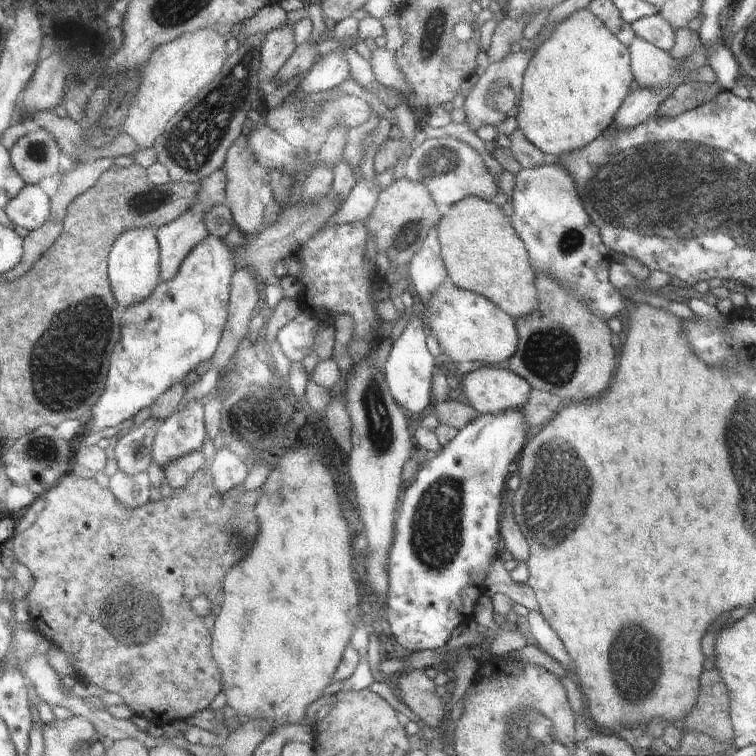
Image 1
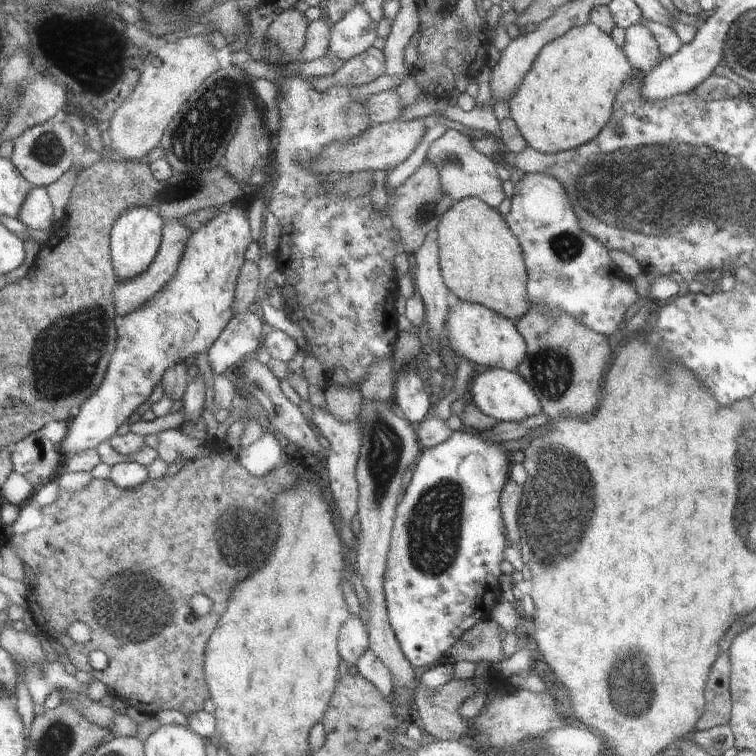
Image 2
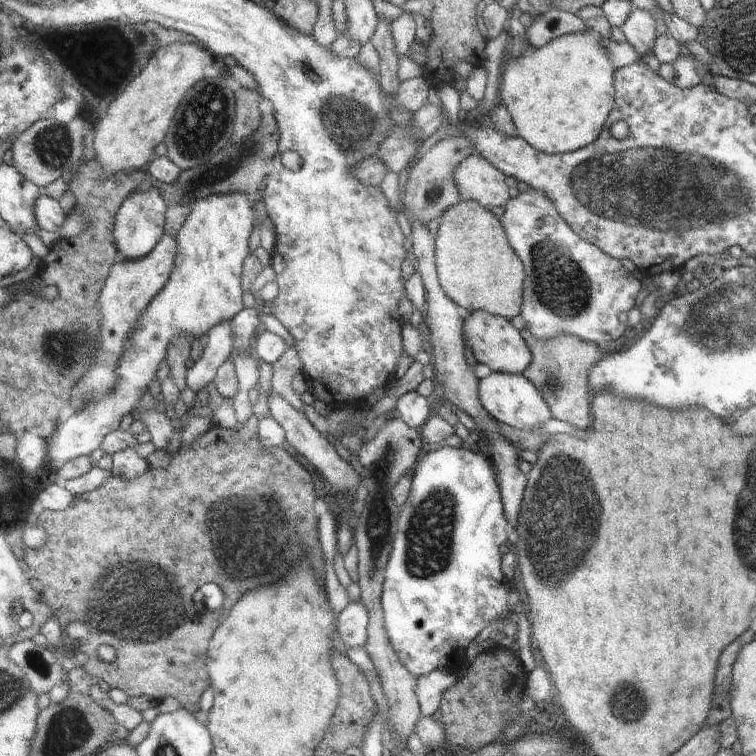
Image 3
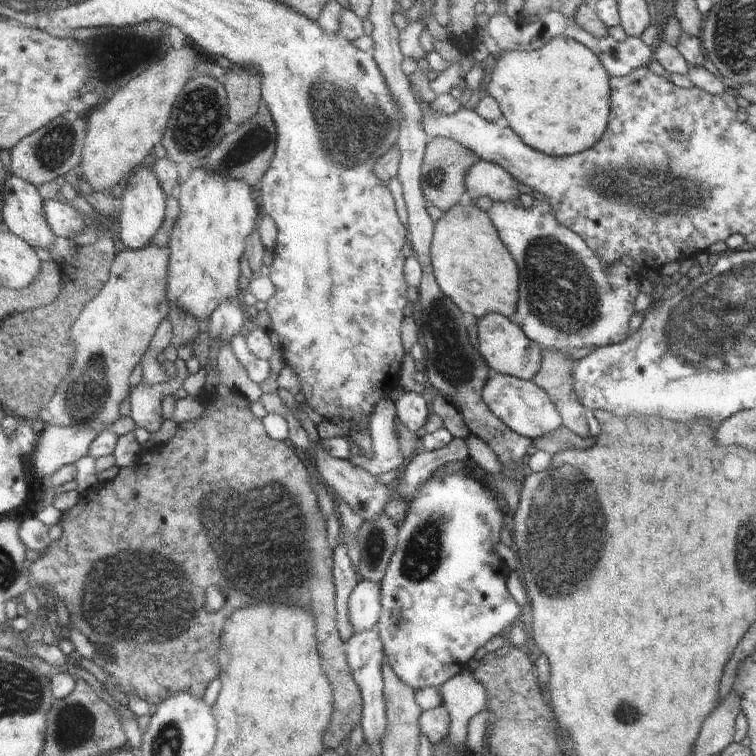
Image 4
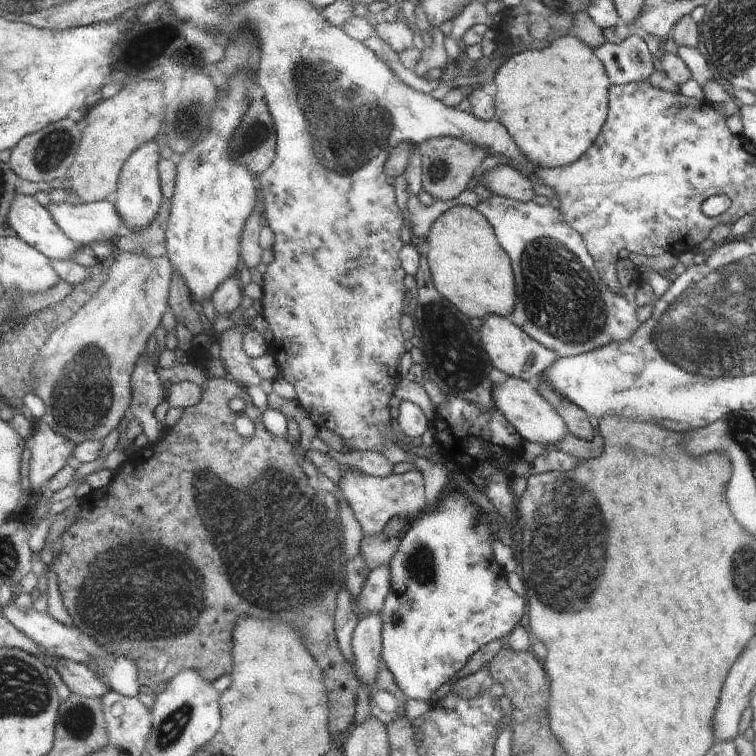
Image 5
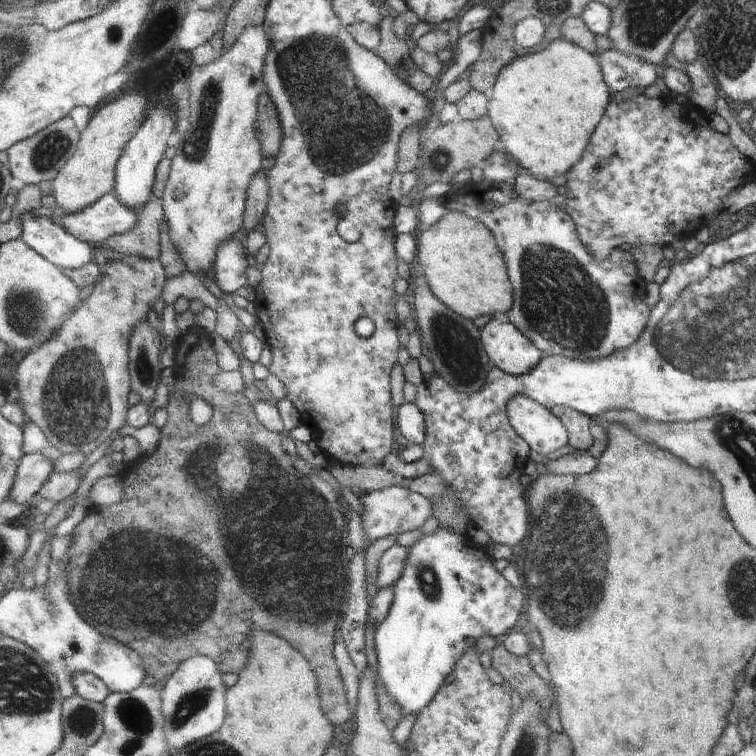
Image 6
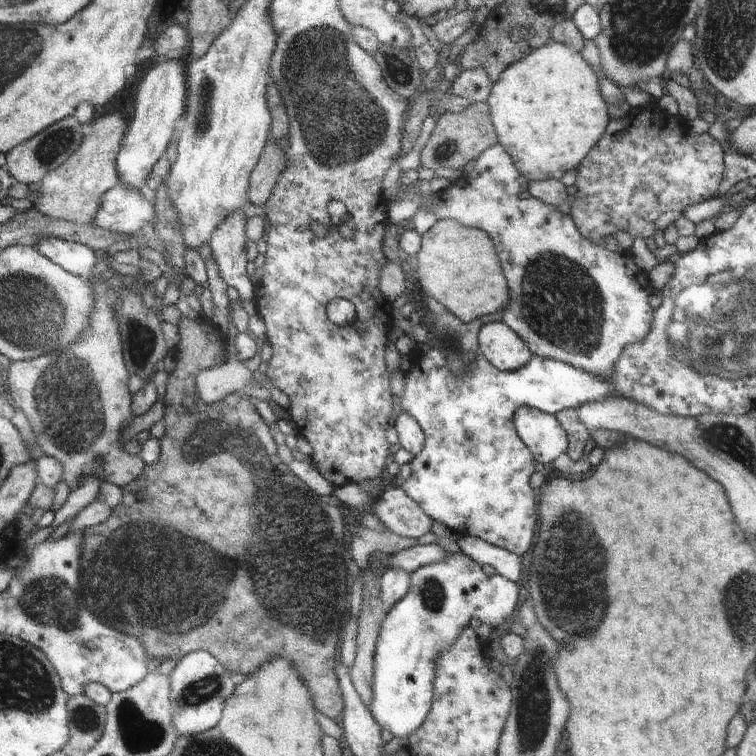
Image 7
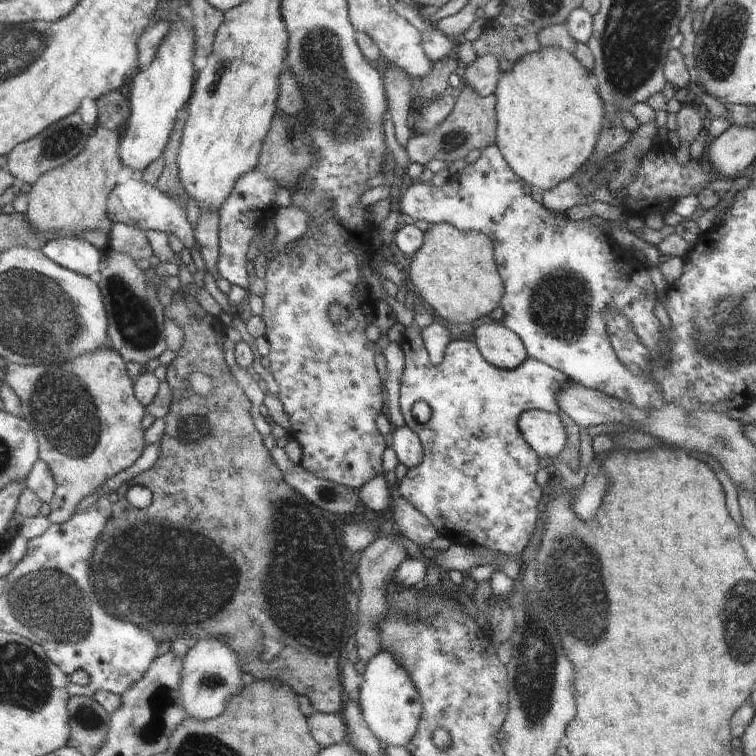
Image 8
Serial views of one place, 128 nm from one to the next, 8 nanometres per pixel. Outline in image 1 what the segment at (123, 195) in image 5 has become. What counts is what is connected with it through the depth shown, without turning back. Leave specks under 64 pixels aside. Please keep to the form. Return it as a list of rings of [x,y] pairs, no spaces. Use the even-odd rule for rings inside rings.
[[[136,228],[120,236],[112,249],[109,261],[109,273],[114,294],[122,304],[142,304],[163,284],[163,267],[161,266],[161,248],[155,228]]]

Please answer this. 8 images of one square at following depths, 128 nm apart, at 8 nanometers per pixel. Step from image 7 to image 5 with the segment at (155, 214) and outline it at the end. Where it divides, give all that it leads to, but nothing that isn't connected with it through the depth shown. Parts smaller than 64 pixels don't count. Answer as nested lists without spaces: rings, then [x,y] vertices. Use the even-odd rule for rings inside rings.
[[[103,200],[74,205],[52,203],[50,208],[56,224],[76,242],[83,245],[114,243],[126,226],[116,201]]]

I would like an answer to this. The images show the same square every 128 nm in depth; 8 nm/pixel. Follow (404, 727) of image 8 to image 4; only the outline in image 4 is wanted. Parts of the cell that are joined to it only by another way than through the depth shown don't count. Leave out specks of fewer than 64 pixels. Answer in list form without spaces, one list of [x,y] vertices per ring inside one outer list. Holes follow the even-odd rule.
[[[445,470],[444,472],[435,475],[430,474],[424,484],[420,486],[416,496],[412,496],[409,501],[408,509],[404,520],[399,523],[399,529],[397,534],[397,545],[390,562],[388,563],[385,575],[381,580],[380,585],[380,604],[381,615],[378,619],[375,630],[379,634],[382,641],[383,653],[386,654],[392,670],[396,672],[398,678],[408,684],[410,688],[420,690],[426,688],[426,686],[439,687],[454,677],[454,674],[458,674],[460,670],[466,668],[468,660],[474,658],[476,650],[480,646],[484,646],[490,638],[494,638],[496,635],[500,635],[500,632],[504,632],[506,628],[512,626],[514,620],[518,620],[516,616],[520,614],[520,606],[516,604],[516,600],[508,594],[506,590],[506,570],[508,566],[502,564],[502,560],[496,556],[496,544],[498,544],[498,532],[502,528],[502,512],[498,510],[498,504],[496,500],[490,496],[490,490],[486,490],[474,476],[470,474],[464,474],[464,472],[452,472],[452,470]]]

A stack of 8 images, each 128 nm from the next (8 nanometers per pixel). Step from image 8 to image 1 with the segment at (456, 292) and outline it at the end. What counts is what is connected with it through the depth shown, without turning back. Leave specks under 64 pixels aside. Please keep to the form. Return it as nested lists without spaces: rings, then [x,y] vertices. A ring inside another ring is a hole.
[[[471,196],[455,202],[443,210],[442,220],[437,225],[437,235],[441,248],[441,258],[448,274],[447,278],[459,288],[470,290],[474,294],[483,295],[490,299],[500,310],[506,311],[512,318],[527,317],[539,308],[538,279],[529,254],[526,254],[526,244],[516,236],[514,226],[504,216],[496,203]]]

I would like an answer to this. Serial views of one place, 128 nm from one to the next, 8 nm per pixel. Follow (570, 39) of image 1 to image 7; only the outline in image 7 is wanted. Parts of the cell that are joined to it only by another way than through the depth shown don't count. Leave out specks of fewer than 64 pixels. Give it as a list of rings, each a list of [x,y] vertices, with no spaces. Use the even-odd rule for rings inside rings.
[[[549,42],[548,46],[541,46],[512,64],[493,83],[487,102],[491,105],[491,121],[498,132],[499,143],[514,154],[520,170],[533,181],[560,180],[566,172],[577,169],[599,144],[608,121],[612,120],[600,74],[596,74],[580,51],[564,43]]]

